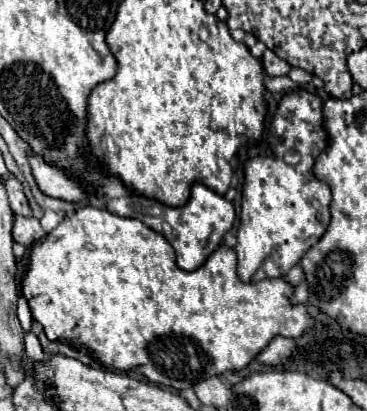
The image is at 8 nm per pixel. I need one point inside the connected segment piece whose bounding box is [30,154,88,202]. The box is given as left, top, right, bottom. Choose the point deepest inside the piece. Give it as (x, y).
(53, 182)

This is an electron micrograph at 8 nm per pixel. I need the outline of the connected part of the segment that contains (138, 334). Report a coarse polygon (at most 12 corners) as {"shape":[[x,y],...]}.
{"shape":[[78,206],[32,246],[48,340],[176,390],[312,318],[220,246],[184,272]]}

